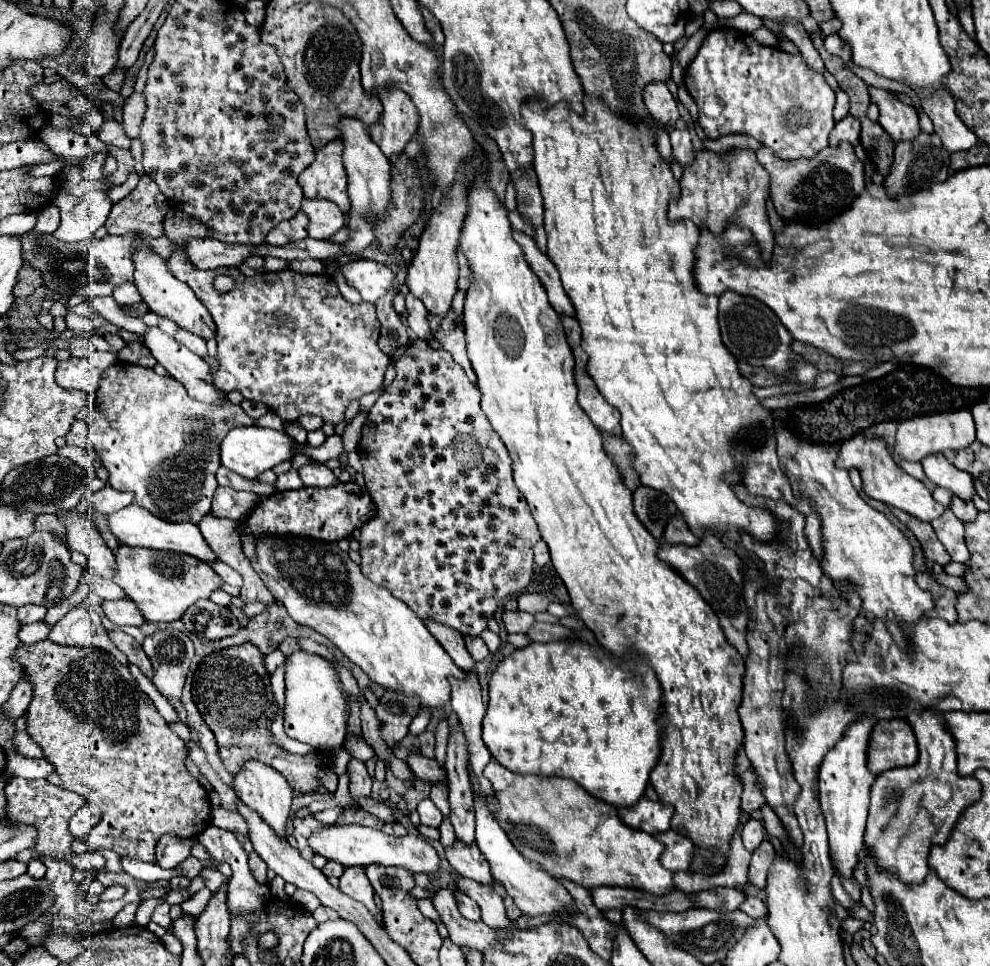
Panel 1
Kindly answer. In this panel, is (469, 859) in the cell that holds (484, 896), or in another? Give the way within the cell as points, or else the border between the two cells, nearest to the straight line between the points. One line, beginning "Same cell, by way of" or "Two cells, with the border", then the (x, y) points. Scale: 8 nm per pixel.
Two cells, with the border (454, 871), (458, 872), (461, 876), (477, 881), (480, 885), (485, 885), (493, 888)

